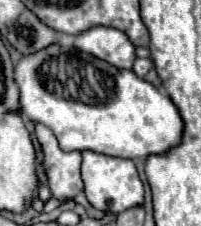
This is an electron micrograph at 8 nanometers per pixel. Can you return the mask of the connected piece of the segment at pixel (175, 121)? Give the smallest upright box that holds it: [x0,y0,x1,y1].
[16,44,184,160]

